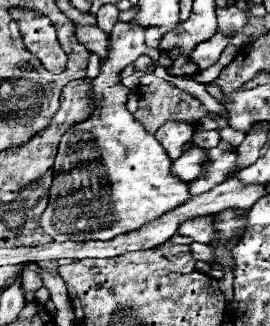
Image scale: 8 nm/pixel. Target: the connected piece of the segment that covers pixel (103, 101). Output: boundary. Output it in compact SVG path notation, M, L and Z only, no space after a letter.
M117 21L111 35L109 35L109 55L101 63L101 73L99 77L91 83L89 93L97 101L91 117L83 121L79 127L87 129L89 133L65 133L59 143L59 153L55 161L55 175L53 175L53 185L49 191L49 203L47 209L43 211L39 225L41 229L51 235L55 241L109 241L121 233L129 233L129 229L137 229L145 223L145 219L153 219L153 215L145 215L145 207L157 207L157 211L173 211L181 203L185 203L191 193L189 193L189 183L173 177L171 171L171 159L161 147L161 143L145 133L145 129L133 119L133 115L127 111L125 101L129 89L121 85L119 75L121 71L133 63L139 55L148 55L154 62L158 62L161 51L157 48L147 47L143 39L143 29L137 23L123 23Z

